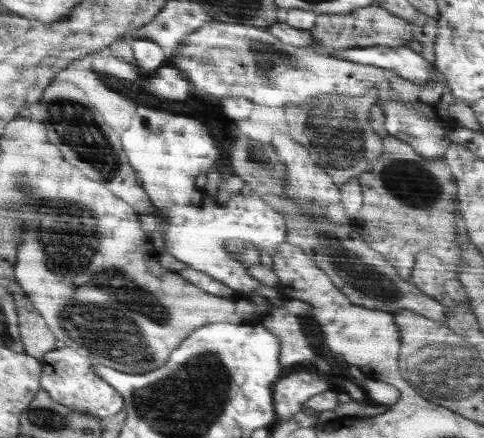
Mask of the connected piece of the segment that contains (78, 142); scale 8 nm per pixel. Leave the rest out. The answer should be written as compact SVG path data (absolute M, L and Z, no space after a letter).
M56 77L52 85L46 89L43 100L42 124L47 125L51 142L60 145L64 157L68 157L68 161L72 161L72 165L80 165L80 169L88 177L92 177L92 179L96 179L99 182L104 181L114 193L120 193L120 197L124 197L128 203L135 206L138 214L154 214L159 219L159 225L150 234L150 237L153 245L160 251L163 251L163 233L169 226L169 222L152 205L147 189L139 181L137 169L130 163L130 157L124 151L124 145L122 145L120 140L119 132L106 123L106 119L92 105L92 101L88 99L84 89L81 89L72 81Z

